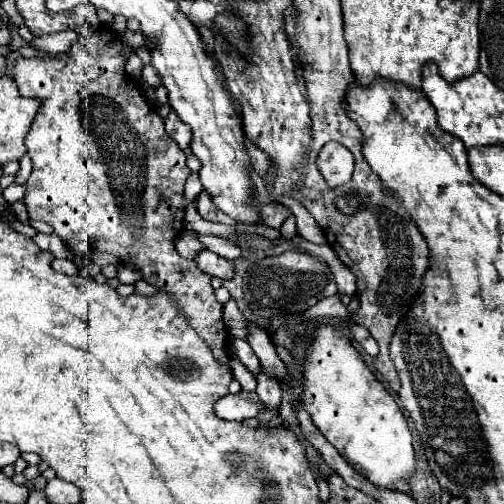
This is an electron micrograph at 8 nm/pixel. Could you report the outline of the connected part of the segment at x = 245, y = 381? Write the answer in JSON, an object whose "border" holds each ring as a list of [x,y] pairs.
{"border":[[[231,347],[231,351],[229,351],[229,359],[233,359],[233,377],[241,383],[243,391],[253,393],[255,387],[257,387],[257,379],[237,361],[237,357],[235,357],[235,353],[233,353],[233,347]]]}

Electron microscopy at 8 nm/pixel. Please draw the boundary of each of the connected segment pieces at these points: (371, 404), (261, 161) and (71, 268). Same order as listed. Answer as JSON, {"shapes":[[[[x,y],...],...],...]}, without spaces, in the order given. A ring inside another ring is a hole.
{"shapes":[[[[321,325],[317,329],[315,341],[309,347],[305,371],[303,371],[303,393],[305,407],[309,407],[311,419],[317,425],[317,429],[325,435],[325,439],[341,453],[341,457],[355,467],[365,479],[369,479],[373,485],[391,489],[397,481],[405,479],[409,481],[415,475],[415,449],[413,449],[413,437],[407,427],[407,419],[401,413],[395,399],[387,393],[387,389],[375,379],[375,375],[369,371],[357,349],[343,337],[339,331],[335,331],[331,325]]],[[[245,141],[249,145],[249,155],[253,159],[253,169],[255,173],[259,173],[261,177],[265,175],[265,167],[269,167],[269,163],[265,163],[265,155],[261,155],[261,151],[257,151],[257,147],[253,147],[249,141]]],[[[55,259],[53,261],[53,269],[55,271],[61,271],[61,273],[67,273],[67,275],[75,275],[77,273],[77,265],[69,259]]]]}

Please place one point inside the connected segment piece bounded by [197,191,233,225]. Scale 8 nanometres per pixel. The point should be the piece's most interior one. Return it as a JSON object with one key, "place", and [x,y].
{"place":[207,209]}

